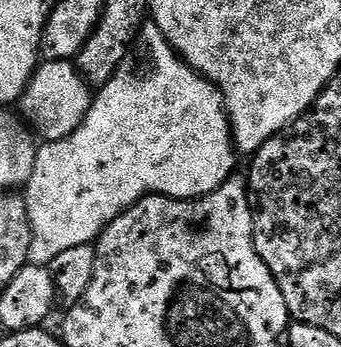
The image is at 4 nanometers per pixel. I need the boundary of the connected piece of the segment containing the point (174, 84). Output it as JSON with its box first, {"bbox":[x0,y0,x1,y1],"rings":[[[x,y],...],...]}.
{"bbox":[26,20,238,266],"rings":[[[148,20],[140,30],[139,41],[144,42],[144,59],[137,64],[133,70],[121,68],[106,85],[99,87],[98,97],[93,101],[89,111],[86,112],[82,124],[72,135],[66,136],[57,142],[45,141],[36,151],[36,163],[34,172],[30,176],[26,187],[26,197],[30,208],[30,228],[32,229],[32,243],[30,244],[30,259],[35,265],[48,266],[54,256],[66,252],[69,248],[78,248],[95,243],[100,234],[109,224],[122,212],[126,212],[139,202],[140,199],[148,197],[149,194],[164,194],[168,198],[204,198],[233,177],[238,159],[238,151],[232,141],[232,125],[228,123],[228,112],[224,108],[224,96],[220,93],[209,78],[204,78],[193,66],[188,65],[183,58],[177,54],[176,49],[162,36],[162,32],[156,27],[156,23]]]}

